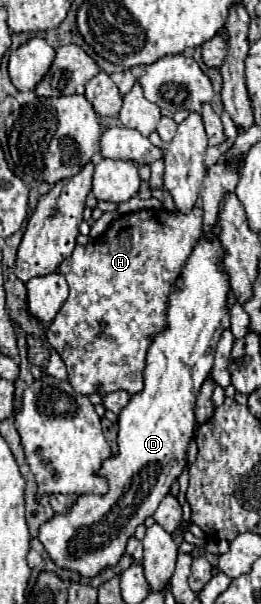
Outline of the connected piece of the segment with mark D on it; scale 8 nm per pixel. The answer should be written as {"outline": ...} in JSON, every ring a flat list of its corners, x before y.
{"outline":[[215,224,211,230,211,238,201,236,187,258,179,282,171,290,167,302,167,326,153,338,149,352,147,352,147,366,143,372,145,388,139,394,133,394,129,404,119,412,119,454,111,456,103,462,97,470,109,484,107,494,103,496,77,496,71,508,65,514,55,514,39,528,39,540,49,552,51,560,65,570,73,570,83,578,95,578,105,568,117,566,125,552,127,540,135,534,135,528,145,522,145,518,153,516,157,504,169,494,173,482,183,474,187,468,187,450,189,442,193,440,193,432,197,426,195,416,195,400,201,392,205,380,211,378,213,370,213,356,215,346,221,338,221,332,229,328,229,274,225,272,223,264,223,248,219,240,221,226]]}

